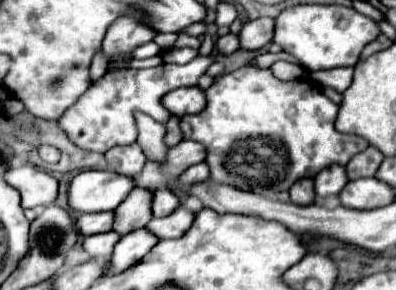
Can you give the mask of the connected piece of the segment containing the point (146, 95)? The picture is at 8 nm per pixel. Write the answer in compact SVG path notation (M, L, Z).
M196 57L186 65L160 65L160 67L152 67L152 69L116 69L116 71L108 71L100 81L94 81L86 93L82 93L82 97L78 97L78 101L66 109L66 113L60 117L60 127L68 133L70 141L74 141L78 147L88 149L88 151L98 151L98 153L106 153L108 149L116 147L116 145L130 145L136 141L136 125L134 125L134 111L142 111L150 117L154 117L160 123L166 123L170 119L170 113L160 105L160 97L166 95L168 91L174 91L178 87L192 87L196 85L196 81L206 73L208 65L212 63L212 57Z

